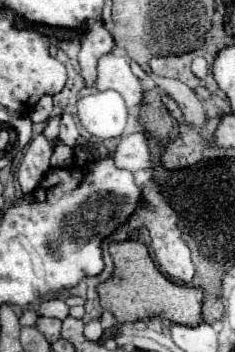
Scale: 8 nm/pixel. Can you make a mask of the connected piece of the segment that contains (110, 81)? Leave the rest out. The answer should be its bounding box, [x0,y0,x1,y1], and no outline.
[96,53,142,107]

